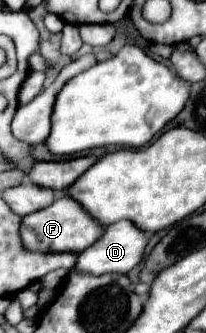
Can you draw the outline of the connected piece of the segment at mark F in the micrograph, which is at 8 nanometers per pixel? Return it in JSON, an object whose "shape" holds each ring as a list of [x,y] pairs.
{"shape":[[[69,197],[55,199],[53,205],[31,213],[23,217],[21,221],[21,241],[25,243],[27,251],[69,251],[69,253],[79,253],[85,247],[93,245],[95,239],[99,239],[103,227],[93,221],[79,203],[75,203]]]}

